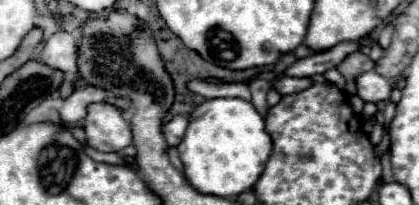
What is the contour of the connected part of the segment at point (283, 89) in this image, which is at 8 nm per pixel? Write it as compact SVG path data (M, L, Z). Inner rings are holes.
M283 77L279 79L273 87L281 93L281 95L289 95L289 93L297 93L303 89L309 89L315 81L311 77Z

